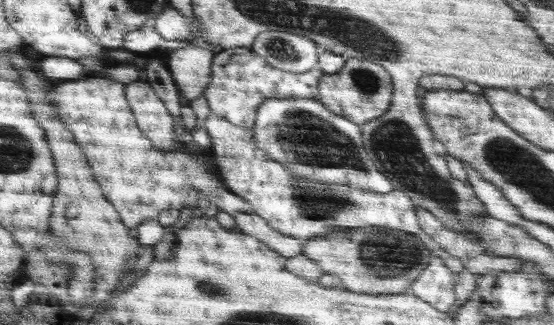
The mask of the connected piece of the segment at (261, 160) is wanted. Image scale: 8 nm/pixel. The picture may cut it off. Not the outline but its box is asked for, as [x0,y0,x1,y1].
[204,112,464,274]

